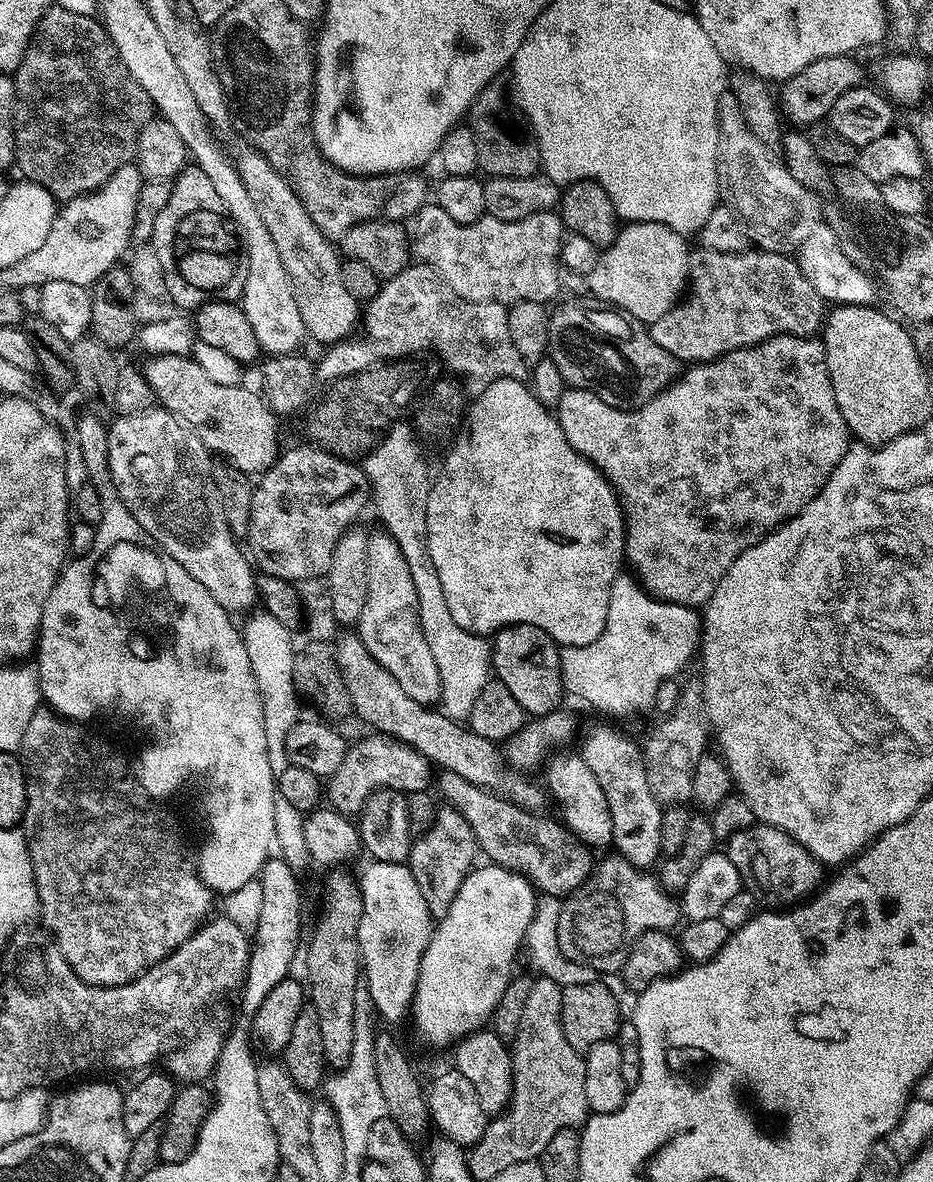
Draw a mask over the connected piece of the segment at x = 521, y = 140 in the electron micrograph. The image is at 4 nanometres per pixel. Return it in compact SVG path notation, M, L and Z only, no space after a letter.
M503 75L495 76L478 94L468 110L466 124L474 134L474 142L478 146L479 171L485 177L526 178L541 171L536 135L532 133L524 113L510 99L510 84Z

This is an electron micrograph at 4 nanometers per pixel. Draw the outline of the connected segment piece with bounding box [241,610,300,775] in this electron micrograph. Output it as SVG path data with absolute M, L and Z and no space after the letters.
M258 610L248 617L250 618L242 626L241 636L243 645L246 646L246 654L249 655L250 668L258 683L259 694L262 696L267 761L271 772L278 775L289 765L285 748L286 736L300 716L296 702L298 694L293 686L293 662L296 650L295 647L292 648L291 629L282 626L273 615Z

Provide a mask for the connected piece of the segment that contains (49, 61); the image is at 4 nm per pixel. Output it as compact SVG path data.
M49 6L44 12L44 17L38 21L36 29L32 32L32 40L28 44L22 62L15 70L14 79L16 81L16 164L24 171L23 179L42 185L58 202L67 202L84 196L96 188L101 188L123 164L135 161L140 132L154 116L152 99L148 97L146 90L142 90L142 86L138 86L138 82L134 82L134 78L121 62L118 50L112 45L112 40L108 37L103 23L96 16L74 14L74 10Z

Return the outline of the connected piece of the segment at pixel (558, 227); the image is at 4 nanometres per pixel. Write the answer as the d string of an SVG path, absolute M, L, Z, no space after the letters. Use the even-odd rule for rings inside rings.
M428 202L410 220L410 248L415 259L438 273L455 296L470 302L493 300L505 306L517 300L544 304L559 294L562 273L560 246L564 243L565 235L564 222L556 210L536 212L521 220L499 220L486 214L478 222L459 224L450 218L450 214L446 214L446 210L434 202Z

